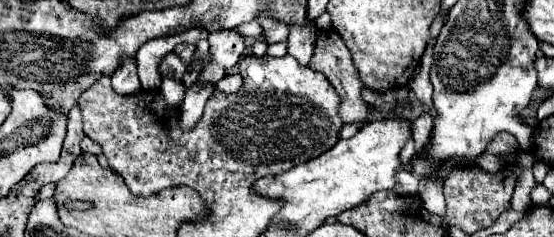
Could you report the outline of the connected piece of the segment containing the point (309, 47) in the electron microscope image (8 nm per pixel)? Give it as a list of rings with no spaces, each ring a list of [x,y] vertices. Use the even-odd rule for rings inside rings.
[[[290,29],[288,41],[286,41],[286,53],[296,57],[300,65],[308,65],[312,51],[314,51],[314,41],[316,41],[316,29]]]

